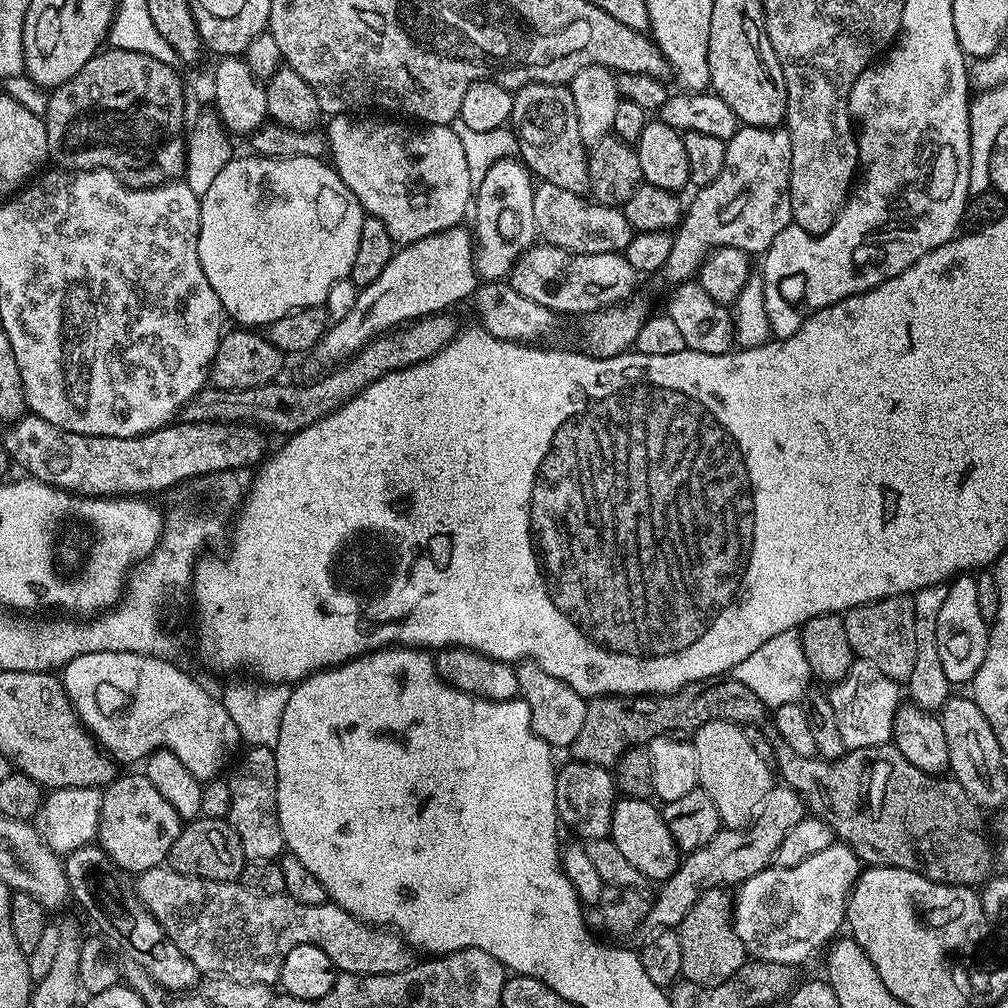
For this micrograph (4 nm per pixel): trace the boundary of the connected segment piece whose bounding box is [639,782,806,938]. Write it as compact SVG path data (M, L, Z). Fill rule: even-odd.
M780 782L768 791L768 796L760 804L751 824L746 828L724 828L706 846L687 853L669 880L659 885L660 893L651 901L644 924L639 930L641 937L647 938L657 930L679 929L682 918L698 902L698 898L707 888L724 888L733 884L739 886L745 880L769 867L776 859L778 846L782 838L806 815L806 805L793 788Z

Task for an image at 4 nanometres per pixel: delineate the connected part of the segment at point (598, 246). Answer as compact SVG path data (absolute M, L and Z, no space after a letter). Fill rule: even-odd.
M543 182L535 185L532 197L534 222L543 243L578 254L623 253L624 247L633 238L634 230L630 222L626 222L624 213L619 207L597 204L584 196L574 195L570 190L561 190L559 186Z

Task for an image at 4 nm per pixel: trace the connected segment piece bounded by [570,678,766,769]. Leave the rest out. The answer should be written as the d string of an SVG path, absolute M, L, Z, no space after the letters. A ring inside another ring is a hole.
M709 678L690 682L676 692L663 694L613 694L588 700L586 722L574 738L570 749L571 759L581 764L597 764L611 769L629 748L647 746L655 736L675 730L680 734L695 733L706 722L725 720L741 726L759 725L766 706L742 682L734 678Z

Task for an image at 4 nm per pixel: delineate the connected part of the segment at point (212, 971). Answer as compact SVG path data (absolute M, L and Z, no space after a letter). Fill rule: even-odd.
M161 866L139 873L135 877L136 896L146 906L149 914L160 923L162 930L172 939L174 946L194 962L204 976L225 976L234 982L254 982L275 985L280 978L282 962L294 946L309 944L318 946L330 958L332 967L341 973L353 972L359 976L390 974L406 970L413 963L414 956L409 945L395 931L380 926L365 924L357 916L351 916L345 908L331 902L306 906L291 900L286 894L265 896L245 888L239 882L227 884L178 874L173 868Z

